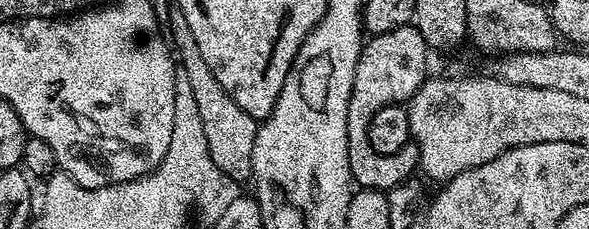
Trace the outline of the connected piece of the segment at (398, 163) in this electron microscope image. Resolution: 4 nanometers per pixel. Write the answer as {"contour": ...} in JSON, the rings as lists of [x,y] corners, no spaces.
{"contour":[[[413,23],[395,27],[395,31],[370,36],[362,44],[359,63],[355,67],[351,99],[347,103],[347,159],[354,182],[360,188],[388,191],[414,176],[415,157],[412,152],[379,155],[379,151],[371,147],[371,139],[367,139],[367,131],[379,107],[408,102],[409,98],[415,95],[415,91],[419,91],[430,72],[429,56],[429,44]]]}

